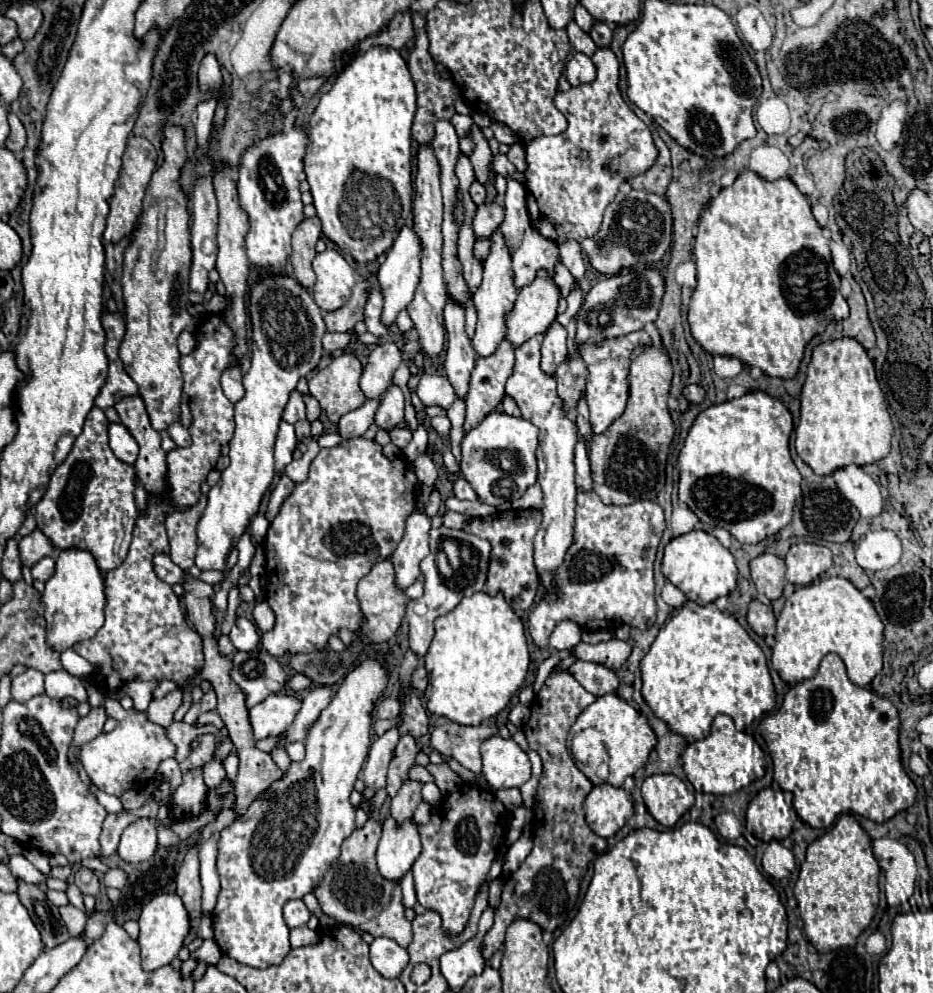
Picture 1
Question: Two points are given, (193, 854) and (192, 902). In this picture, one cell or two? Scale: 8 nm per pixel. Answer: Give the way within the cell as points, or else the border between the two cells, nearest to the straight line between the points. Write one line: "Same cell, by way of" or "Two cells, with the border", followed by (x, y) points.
Same cell, by way of (191, 878)

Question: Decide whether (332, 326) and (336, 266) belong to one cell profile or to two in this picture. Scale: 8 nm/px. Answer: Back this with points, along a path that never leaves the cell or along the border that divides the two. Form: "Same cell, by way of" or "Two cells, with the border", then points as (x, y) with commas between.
Two cells, with the border (324, 313), (334, 312), (347, 304), (351, 299), (353, 288), (358, 279)

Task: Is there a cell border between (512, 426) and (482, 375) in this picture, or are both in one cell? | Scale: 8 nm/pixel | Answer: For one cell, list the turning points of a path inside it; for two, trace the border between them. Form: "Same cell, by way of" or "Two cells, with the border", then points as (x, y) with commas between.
Two cells, with the border (464, 434), (468, 434), (473, 428), (479, 426), (479, 424), (483, 422), (487, 414), (494, 412), (496, 409), (499, 409)

